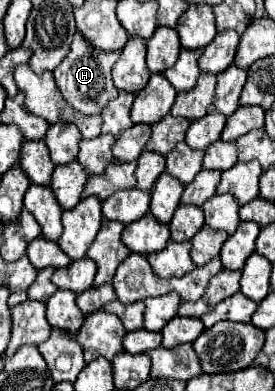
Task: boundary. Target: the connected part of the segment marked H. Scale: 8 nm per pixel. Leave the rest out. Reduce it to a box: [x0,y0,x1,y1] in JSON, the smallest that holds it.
[53,33,119,115]

